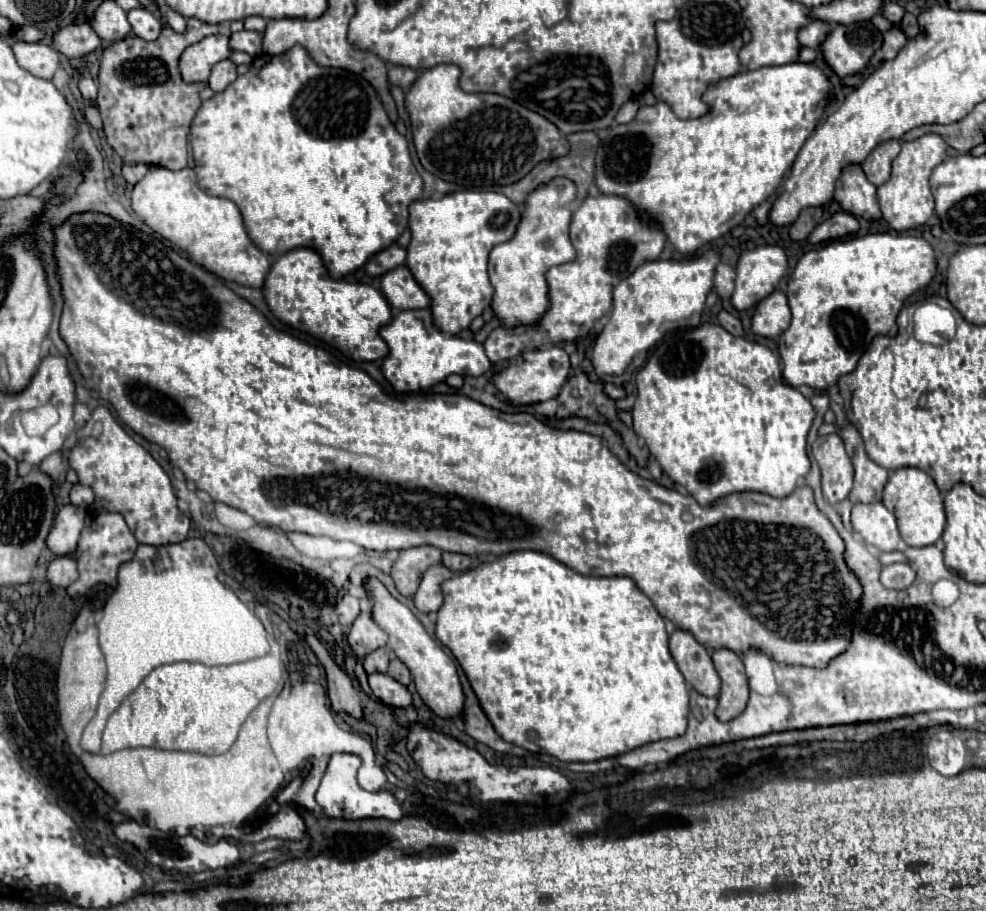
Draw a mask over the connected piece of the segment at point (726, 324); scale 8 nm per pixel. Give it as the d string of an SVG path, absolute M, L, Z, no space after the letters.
M721 310L721 312L717 314L717 322L719 322L727 332L731 332L731 334L735 334L735 336L743 336L741 320L739 320L737 316L733 316L733 314L729 314L729 312Z

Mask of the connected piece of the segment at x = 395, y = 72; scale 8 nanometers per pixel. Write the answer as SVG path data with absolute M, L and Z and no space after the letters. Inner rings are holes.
M391 66L389 68L391 84L401 86L403 90L409 90L409 86L415 82L415 78L417 78L417 72L411 68L405 68L405 66Z

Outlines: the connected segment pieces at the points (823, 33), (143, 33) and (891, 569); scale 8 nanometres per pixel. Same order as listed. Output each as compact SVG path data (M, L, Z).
M813 20L809 26L805 26L805 28L799 32L799 42L801 42L801 46L819 48L819 46L825 42L825 38L829 36L829 30L831 30L831 24L829 24L829 22Z
M143 8L131 10L127 12L127 18L133 26L133 32L143 40L155 40L163 32L163 22L157 16L153 16L149 10Z
M891 564L881 572L881 582L893 590L907 590L911 582L915 582L915 570L909 564Z

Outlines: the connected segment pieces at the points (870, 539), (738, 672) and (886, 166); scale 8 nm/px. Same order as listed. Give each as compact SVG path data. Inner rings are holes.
M877 502L877 504L855 504L851 510L851 524L853 524L855 532L859 532L869 546L875 546L881 552L905 551L909 547L915 547L907 546L907 542L899 536L899 522L897 522L895 514L889 512L881 502Z
M721 648L711 654L715 670L721 678L721 694L719 694L719 706L715 716L721 722L729 722L731 718L739 716L749 700L749 684L745 676L745 666L741 662L741 656Z
M897 140L879 144L861 164L867 180L875 186L883 186L883 182L887 182L891 176L891 164L899 152L901 152L901 144Z

